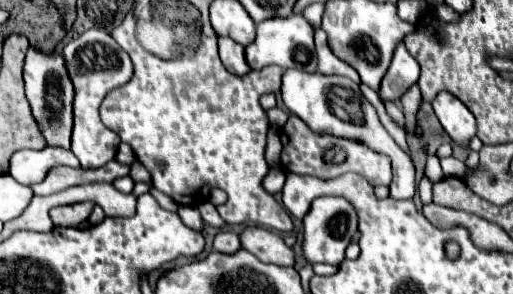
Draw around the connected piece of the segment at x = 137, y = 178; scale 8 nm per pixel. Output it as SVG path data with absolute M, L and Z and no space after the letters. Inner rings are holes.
M133 162L133 164L131 164L129 176L133 178L133 182L143 182L143 184L149 184L149 186L151 186L151 176L149 176L149 172L141 166L141 162Z

